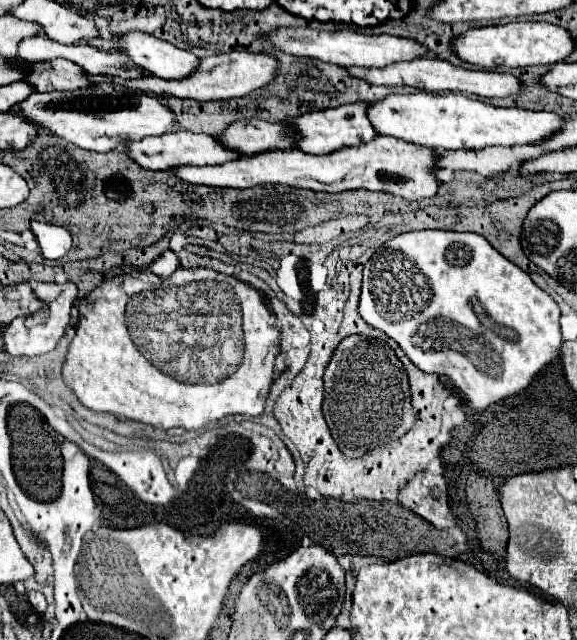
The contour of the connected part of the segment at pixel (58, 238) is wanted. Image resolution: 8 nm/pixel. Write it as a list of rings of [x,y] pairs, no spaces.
[[[31,222],[31,230],[37,238],[37,244],[45,260],[59,260],[71,248],[71,234],[61,226],[53,226],[45,222]]]

